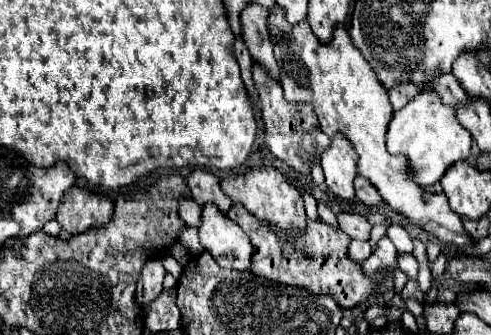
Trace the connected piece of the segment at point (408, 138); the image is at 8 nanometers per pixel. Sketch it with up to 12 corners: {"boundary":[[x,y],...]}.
{"boundary":[[421,89],[395,111],[387,149],[419,187],[471,155],[453,107]]}

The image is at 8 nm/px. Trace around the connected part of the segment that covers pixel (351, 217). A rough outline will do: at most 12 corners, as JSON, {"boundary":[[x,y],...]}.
{"boundary":[[351,211],[337,213],[337,223],[351,239],[369,239],[371,223]]}

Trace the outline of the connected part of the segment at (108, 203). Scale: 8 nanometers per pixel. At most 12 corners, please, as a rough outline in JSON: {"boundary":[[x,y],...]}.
{"boundary":[[71,187],[57,221],[71,235],[105,225],[113,201]]}

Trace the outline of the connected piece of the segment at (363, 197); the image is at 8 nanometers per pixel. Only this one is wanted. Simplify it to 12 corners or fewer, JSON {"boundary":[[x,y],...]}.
{"boundary":[[355,177],[355,195],[365,205],[383,203],[365,177]]}

